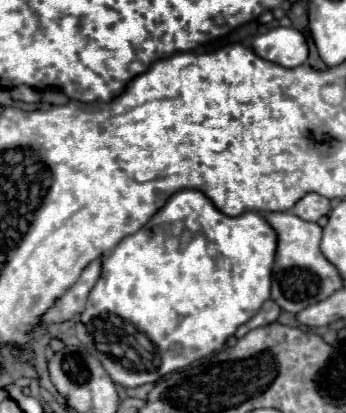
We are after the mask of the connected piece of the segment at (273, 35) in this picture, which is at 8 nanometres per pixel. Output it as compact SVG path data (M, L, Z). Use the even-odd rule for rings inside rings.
M272 28L266 34L260 34L252 40L250 48L264 60L278 62L286 68L294 68L306 62L308 46L306 38L296 28Z

